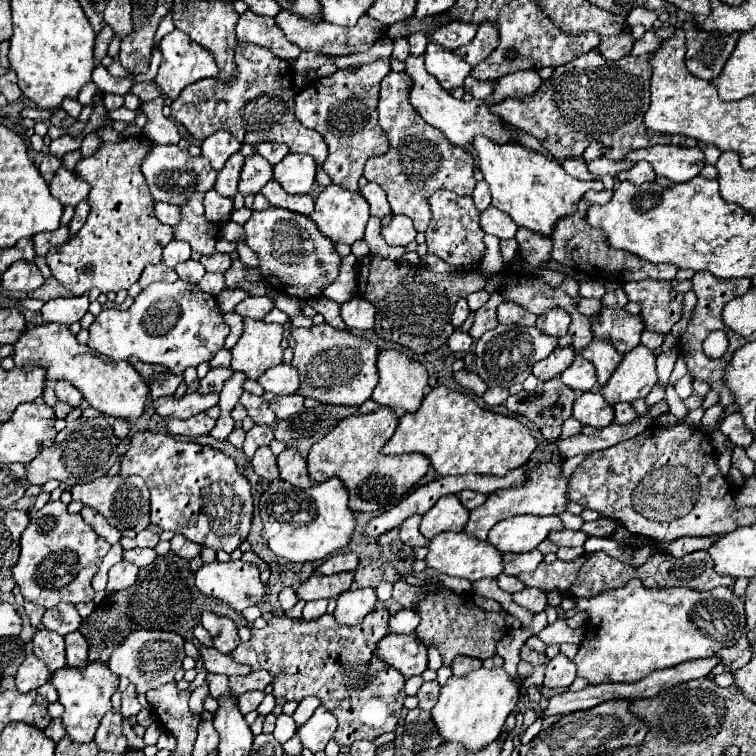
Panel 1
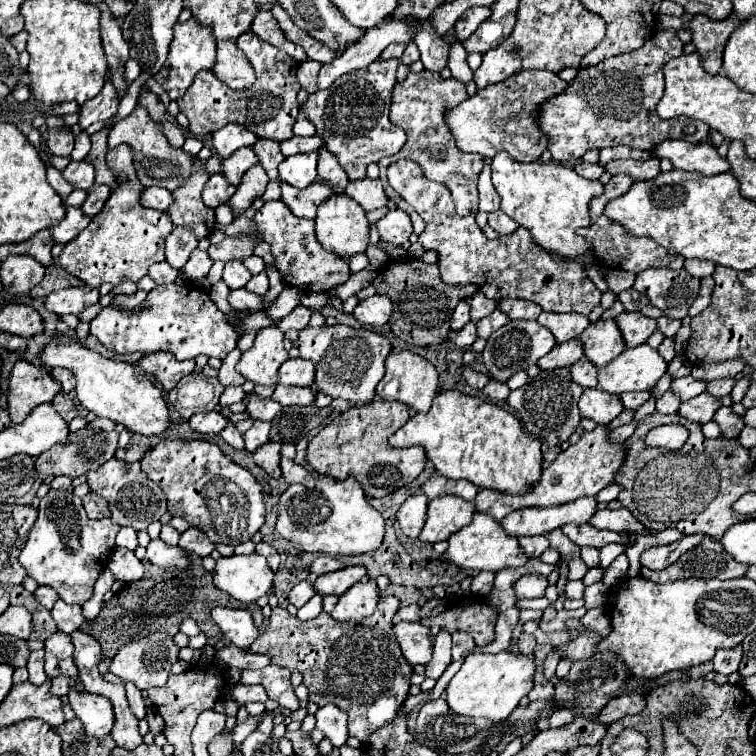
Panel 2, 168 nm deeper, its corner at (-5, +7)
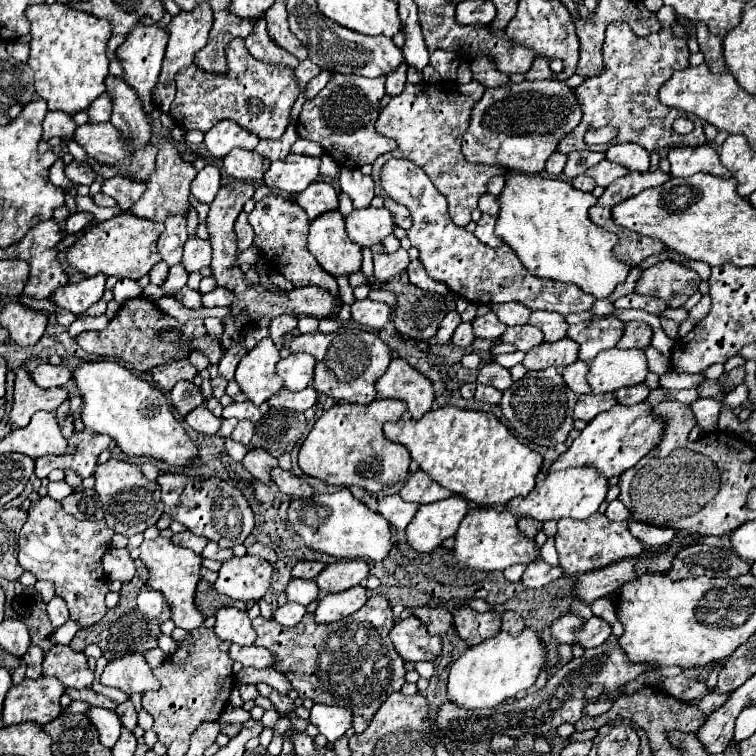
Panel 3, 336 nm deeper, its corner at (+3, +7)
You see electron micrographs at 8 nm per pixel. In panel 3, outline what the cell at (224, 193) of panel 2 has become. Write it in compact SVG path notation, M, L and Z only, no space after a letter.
M207 164L203 170L197 172L195 180L191 182L191 194L199 200L199 202L205 202L205 204L211 204L217 190L221 186L221 176L219 176L219 170L217 166L213 164Z

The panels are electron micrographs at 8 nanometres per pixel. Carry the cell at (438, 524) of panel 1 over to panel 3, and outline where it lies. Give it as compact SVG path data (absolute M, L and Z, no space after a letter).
M451 496L451 498L445 498L445 500L433 502L433 504L421 504L417 514L413 516L413 520L409 522L409 526L405 530L409 546L415 548L417 552L433 552L435 548L441 546L443 540L451 538L457 532L457 528L461 524L461 520L465 518L467 510L469 510L469 504L467 504L465 498L461 500L461 496Z

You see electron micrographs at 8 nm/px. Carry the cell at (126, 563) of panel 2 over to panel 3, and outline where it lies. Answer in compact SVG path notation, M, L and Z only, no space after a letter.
M109 548L103 556L103 570L109 580L129 582L135 576L135 562L127 548Z

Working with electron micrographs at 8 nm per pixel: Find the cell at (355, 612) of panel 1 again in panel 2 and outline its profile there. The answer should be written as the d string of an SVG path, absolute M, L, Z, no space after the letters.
M361 580L339 598L331 616L341 622L369 618L377 602L379 602L379 590L377 590L375 580Z

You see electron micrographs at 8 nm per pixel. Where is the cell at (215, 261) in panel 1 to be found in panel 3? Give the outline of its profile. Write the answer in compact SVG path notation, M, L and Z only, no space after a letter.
M241 212L237 222L235 222L235 234L237 234L237 244L239 252L247 250L253 244L253 228L247 222L247 212Z

